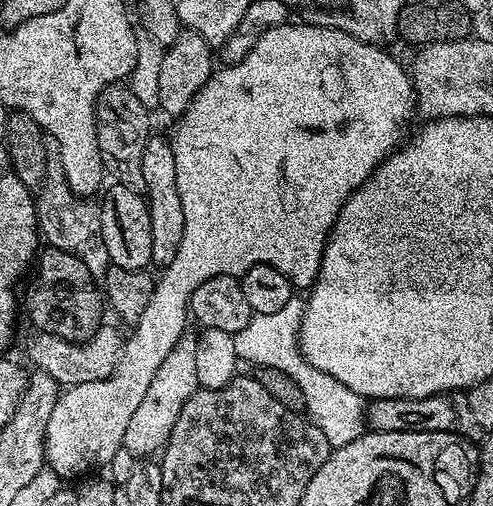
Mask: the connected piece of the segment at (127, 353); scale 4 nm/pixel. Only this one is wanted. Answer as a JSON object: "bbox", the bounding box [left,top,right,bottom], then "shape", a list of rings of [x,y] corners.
{"bbox":[44,24,416,476],"shape":[[[287,24],[287,25],[285,25],[285,26],[277,26],[277,27],[276,27],[276,28],[272,28],[272,29],[271,29],[271,30],[269,30],[269,31],[268,31],[268,32],[264,32],[264,36],[260,36],[260,40],[259,40],[259,41],[258,41],[258,42],[257,42],[257,43],[256,43],[256,44],[255,44],[255,45],[254,45],[254,46],[253,46],[253,48],[252,48],[252,49],[251,49],[251,50],[250,50],[250,51],[249,51],[249,52],[248,52],[248,56],[244,56],[244,60],[240,60],[240,61],[239,61],[239,62],[238,62],[238,63],[236,63],[236,65],[234,65],[234,66],[222,66],[222,67],[221,67],[221,69],[219,69],[219,71],[220,71],[220,72],[219,72],[219,74],[218,74],[218,71],[217,71],[217,72],[214,72],[214,73],[211,73],[211,75],[210,75],[210,78],[209,78],[209,80],[207,80],[207,82],[205,82],[205,84],[203,84],[203,85],[202,85],[202,87],[201,87],[201,88],[200,88],[200,92],[199,92],[199,93],[198,93],[198,95],[196,95],[196,96],[195,96],[195,97],[194,97],[194,99],[193,99],[193,100],[192,100],[192,104],[191,104],[191,105],[190,105],[190,106],[189,106],[189,107],[188,107],[188,108],[187,108],[187,110],[186,110],[186,111],[184,111],[184,112],[183,112],[183,113],[182,113],[182,114],[181,114],[181,116],[180,116],[180,117],[179,117],[179,118],[178,118],[178,119],[177,119],[177,122],[178,122],[178,127],[176,127],[176,128],[175,128],[175,130],[174,130],[174,138],[173,138],[173,137],[172,137],[172,145],[173,145],[173,147],[174,147],[174,155],[175,155],[175,156],[176,156],[176,188],[180,188],[180,204],[184,204],[184,238],[183,238],[183,239],[182,239],[182,240],[180,240],[180,248],[179,248],[179,249],[178,249],[178,251],[177,251],[177,252],[176,252],[176,256],[175,256],[175,257],[174,257],[174,258],[173,258],[173,260],[171,260],[171,262],[169,262],[169,263],[168,263],[168,264],[167,264],[167,266],[166,266],[166,267],[165,267],[165,268],[164,268],[164,269],[163,269],[163,270],[162,270],[162,271],[161,271],[161,274],[162,274],[162,278],[161,278],[161,274],[160,274],[160,277],[159,277],[159,278],[158,278],[158,279],[157,279],[157,281],[155,281],[155,284],[154,284],[154,291],[153,291],[153,292],[152,292],[152,300],[148,300],[148,308],[144,308],[144,312],[143,312],[143,313],[142,313],[142,314],[141,314],[141,316],[140,316],[140,317],[138,317],[138,321],[137,321],[137,322],[135,322],[135,323],[133,323],[133,326],[132,326],[132,329],[131,329],[131,330],[134,330],[134,331],[132,331],[132,332],[131,332],[131,334],[130,334],[130,339],[128,339],[128,340],[127,340],[127,342],[126,342],[126,339],[125,339],[125,341],[123,341],[123,342],[122,342],[122,343],[121,343],[121,346],[120,346],[120,353],[119,353],[119,355],[118,355],[118,357],[117,357],[117,359],[116,359],[116,361],[115,361],[115,363],[114,363],[114,368],[113,368],[113,370],[111,370],[111,371],[110,371],[110,373],[109,373],[109,374],[107,374],[107,375],[106,375],[106,377],[104,377],[104,378],[101,378],[101,379],[100,379],[100,380],[92,380],[92,381],[91,381],[91,382],[85,382],[85,383],[84,383],[84,384],[80,384],[80,385],[79,385],[79,386],[72,386],[72,387],[69,387],[69,388],[66,388],[66,389],[63,389],[63,390],[62,390],[62,391],[61,391],[61,393],[59,393],[59,395],[58,395],[58,402],[57,402],[57,404],[55,404],[55,406],[54,406],[54,407],[53,407],[53,408],[52,408],[52,412],[51,412],[51,413],[50,413],[50,415],[49,415],[49,416],[48,416],[48,424],[47,424],[47,425],[46,425],[46,433],[45,433],[45,435],[44,435],[44,462],[45,462],[45,465],[46,465],[46,466],[47,466],[47,467],[49,467],[49,469],[50,469],[50,470],[51,470],[51,471],[53,471],[53,473],[55,473],[55,474],[57,474],[57,475],[59,475],[59,476],[65,476],[65,474],[82,474],[82,473],[83,473],[83,474],[82,474],[82,475],[85,475],[85,474],[86,474],[86,473],[87,473],[87,472],[90,472],[90,471],[86,471],[86,472],[85,472],[85,470],[90,470],[90,469],[92,469],[92,468],[93,468],[93,466],[102,466],[102,465],[104,465],[104,464],[105,464],[105,462],[110,462],[110,461],[112,461],[112,460],[113,460],[113,458],[114,458],[114,457],[116,457],[116,456],[117,456],[117,454],[118,454],[118,452],[119,452],[119,454],[120,454],[120,451],[121,451],[121,450],[122,450],[122,449],[123,449],[123,444],[122,444],[122,441],[123,441],[123,440],[124,440],[124,432],[125,432],[125,429],[126,429],[126,427],[128,427],[128,420],[130,420],[130,418],[131,418],[131,417],[132,417],[132,412],[134,412],[134,410],[136,410],[136,407],[137,407],[137,406],[138,406],[138,405],[140,405],[140,402],[141,402],[141,400],[142,400],[142,398],[144,398],[144,394],[145,394],[145,392],[146,392],[146,390],[148,390],[148,384],[150,384],[150,381],[151,381],[151,380],[152,380],[152,376],[154,376],[154,374],[156,374],[156,370],[157,370],[157,369],[158,369],[158,368],[160,368],[160,364],[161,364],[161,362],[162,362],[162,361],[163,361],[163,360],[164,360],[164,358],[165,358],[165,357],[166,357],[166,356],[168,356],[168,354],[169,354],[169,353],[170,353],[170,352],[172,352],[172,350],[173,350],[173,349],[174,349],[174,345],[176,345],[176,343],[177,343],[177,342],[178,342],[178,341],[180,341],[180,339],[181,339],[181,338],[182,338],[182,336],[183,336],[183,335],[184,335],[184,331],[185,331],[185,330],[186,330],[186,329],[187,329],[187,328],[185,328],[185,326],[186,326],[186,322],[187,322],[187,323],[188,323],[188,311],[189,311],[189,308],[190,308],[190,297],[191,297],[191,296],[192,296],[192,292],[196,292],[196,288],[200,288],[200,284],[204,284],[204,280],[212,280],[212,279],[213,279],[213,278],[215,278],[215,277],[216,277],[216,276],[220,276],[220,275],[221,275],[221,274],[232,274],[232,275],[235,275],[235,276],[241,276],[241,274],[242,274],[242,273],[244,273],[244,272],[245,272],[245,271],[246,271],[246,270],[247,270],[247,269],[248,269],[248,268],[252,268],[252,267],[253,267],[253,266],[255,266],[255,265],[256,265],[256,264],[268,264],[268,265],[269,265],[269,266],[271,266],[271,267],[272,267],[272,268],[280,268],[280,272],[284,272],[284,276],[288,276],[288,280],[289,280],[289,281],[290,281],[290,284],[291,284],[291,286],[293,286],[293,287],[295,287],[295,288],[301,288],[301,286],[303,286],[303,288],[309,288],[309,287],[311,287],[311,286],[313,286],[313,284],[314,284],[314,281],[316,281],[316,280],[317,280],[317,278],[318,278],[318,269],[319,269],[319,268],[320,268],[320,264],[321,264],[321,263],[322,263],[322,253],[323,253],[323,252],[324,252],[324,248],[325,248],[325,247],[326,247],[326,242],[327,242],[327,240],[328,240],[328,239],[329,239],[329,238],[330,238],[330,230],[331,230],[331,229],[332,229],[332,227],[334,227],[334,221],[335,221],[335,220],[337,220],[337,219],[338,219],[338,213],[340,213],[340,212],[341,212],[341,210],[342,210],[342,206],[343,206],[343,205],[344,205],[344,204],[345,204],[345,202],[346,202],[346,201],[348,201],[348,199],[349,199],[349,198],[351,198],[351,196],[352,196],[352,195],[353,195],[353,194],[354,194],[354,192],[355,192],[355,190],[359,190],[359,189],[360,189],[360,188],[361,188],[361,186],[362,186],[362,185],[363,185],[363,184],[365,184],[365,182],[367,182],[367,181],[368,181],[368,179],[369,179],[369,178],[370,178],[370,174],[371,174],[371,173],[372,173],[372,171],[374,171],[374,169],[375,169],[375,168],[376,168],[376,167],[377,167],[377,166],[378,166],[378,165],[380,165],[380,164],[381,164],[381,162],[382,162],[382,161],[384,161],[384,159],[386,159],[386,157],[387,157],[387,156],[389,156],[389,154],[391,154],[391,152],[392,152],[392,151],[393,151],[393,150],[394,150],[394,149],[395,149],[395,147],[397,147],[397,146],[398,146],[398,145],[399,145],[399,143],[401,143],[401,142],[402,142],[402,141],[403,141],[403,138],[402,138],[402,129],[404,129],[404,128],[405,128],[405,126],[406,126],[406,117],[408,117],[408,116],[409,116],[409,114],[410,114],[410,110],[411,110],[411,114],[412,114],[412,107],[413,107],[413,106],[414,106],[414,105],[415,105],[415,102],[416,102],[416,99],[415,99],[415,97],[414,97],[414,87],[413,87],[413,85],[412,85],[412,83],[411,83],[411,81],[410,81],[410,76],[409,76],[409,73],[408,73],[408,70],[407,70],[407,67],[406,67],[406,66],[405,66],[405,65],[403,65],[403,66],[401,66],[401,64],[400,64],[400,63],[398,63],[398,62],[397,62],[397,60],[396,60],[396,59],[394,59],[394,58],[393,58],[393,56],[392,56],[392,55],[390,55],[390,54],[385,54],[385,52],[384,52],[384,51],[382,51],[382,50],[385,50],[385,49],[383,49],[383,47],[382,47],[382,46],[381,46],[381,45],[378,45],[378,44],[371,44],[371,43],[368,43],[368,42],[361,42],[361,41],[360,41],[360,40],[356,40],[356,39],[355,39],[355,38],[354,38],[354,37],[352,37],[352,35],[350,35],[350,34],[346,34],[346,33],[344,33],[344,32],[343,32],[343,31],[342,31],[342,30],[336,30],[336,29],[334,29],[334,27],[332,27],[332,26],[316,26],[316,25],[313,25],[313,24],[301,24],[301,25],[302,25],[302,26],[293,26],[293,24]]]}

